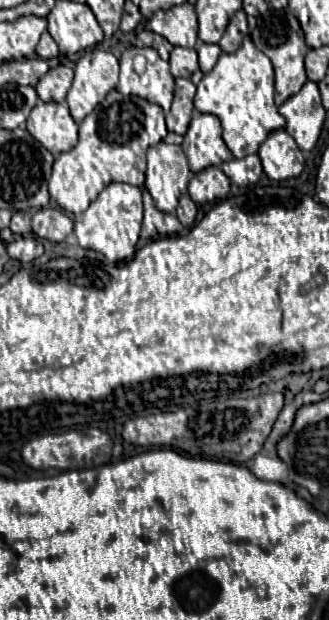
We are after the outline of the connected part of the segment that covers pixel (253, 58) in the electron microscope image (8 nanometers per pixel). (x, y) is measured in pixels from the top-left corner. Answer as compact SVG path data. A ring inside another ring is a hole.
M249 37L243 39L243 45L235 53L223 53L217 65L199 81L193 99L195 109L199 113L211 113L221 121L221 127L225 127L223 139L233 157L241 159L245 155L257 153L259 145L271 131L285 127L285 119L279 115L273 103L273 83L271 61L253 45Z

